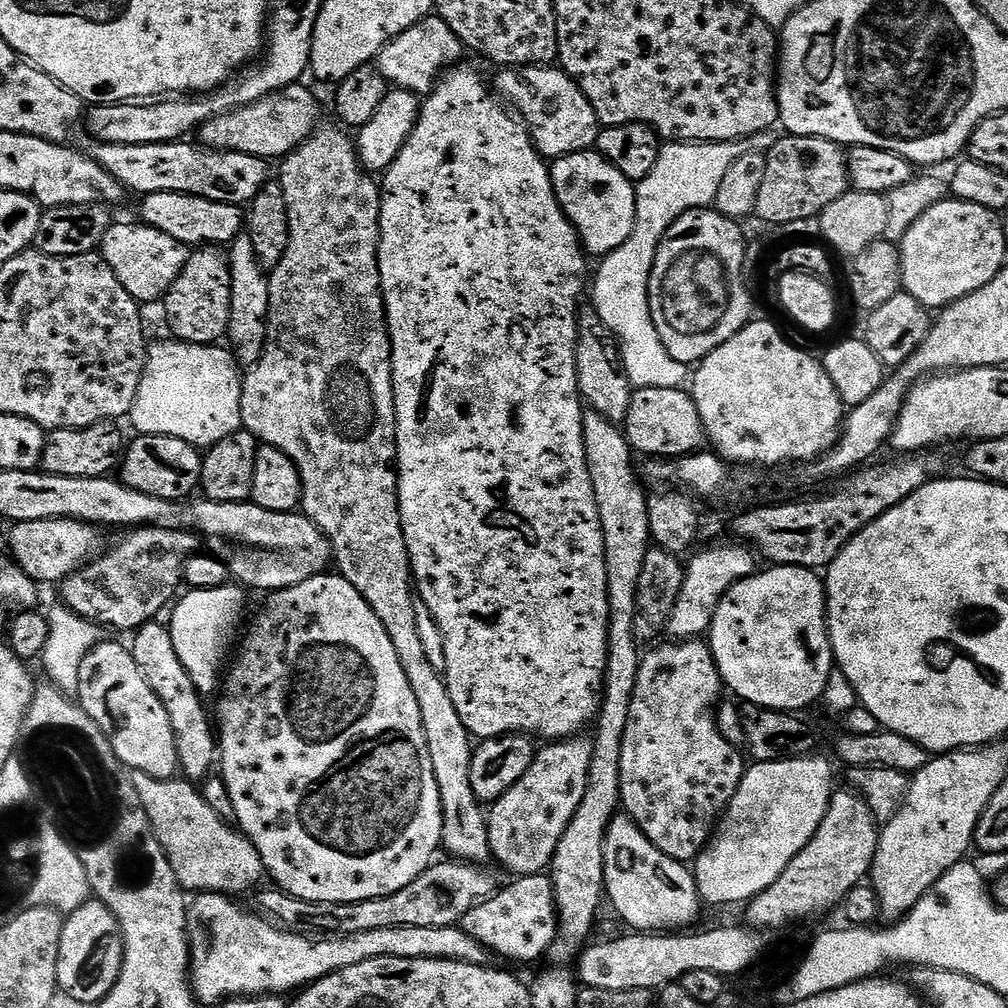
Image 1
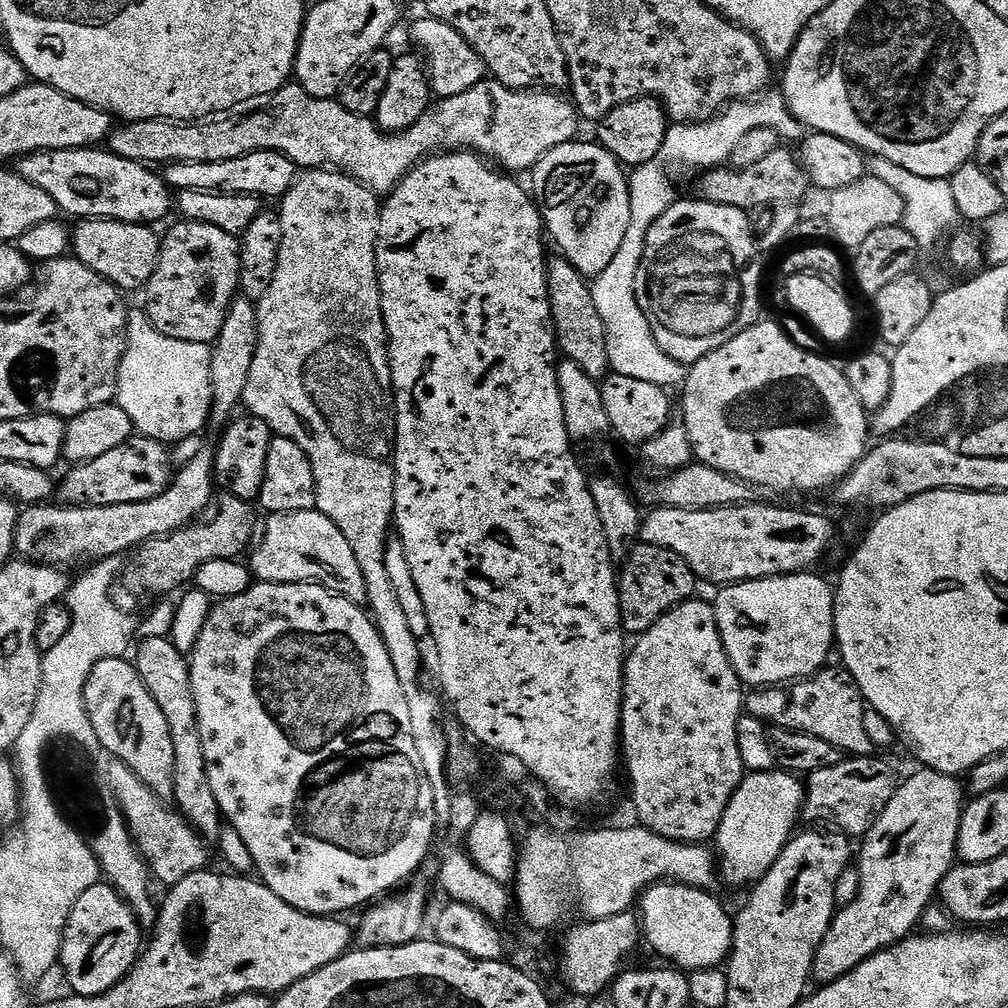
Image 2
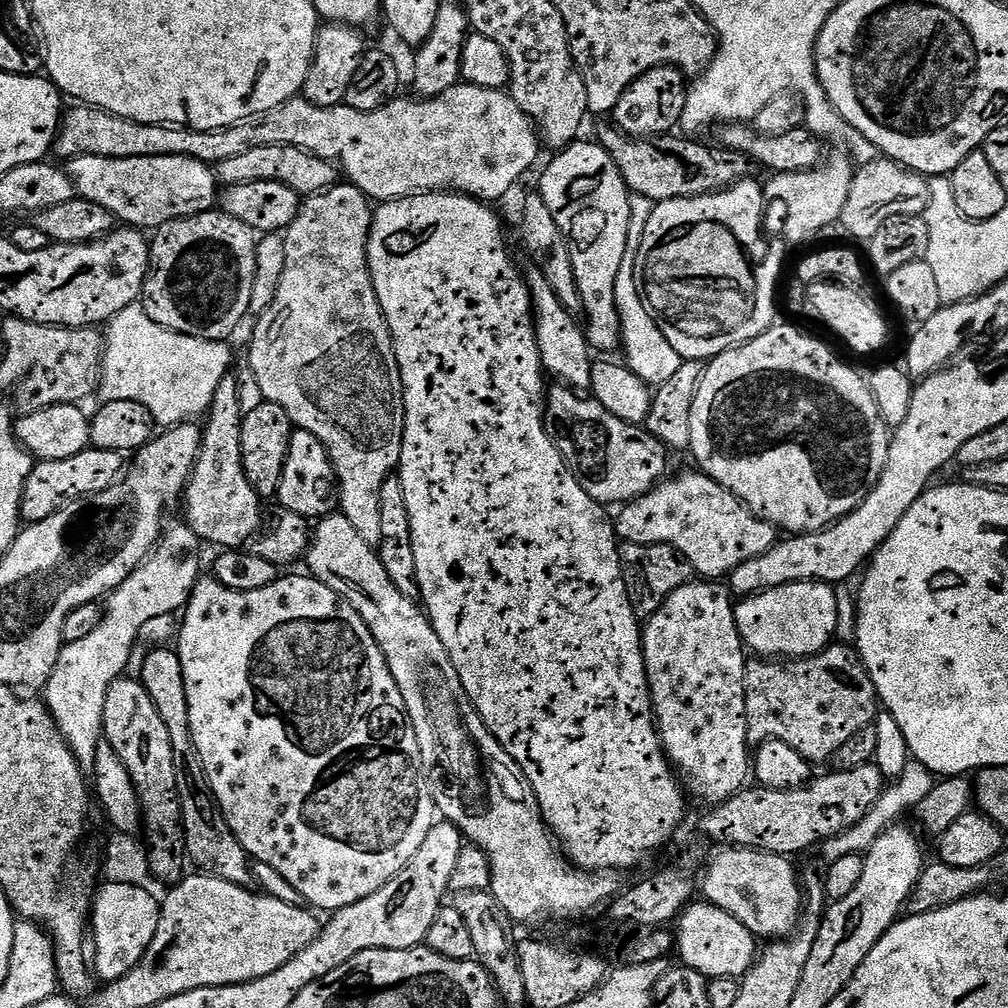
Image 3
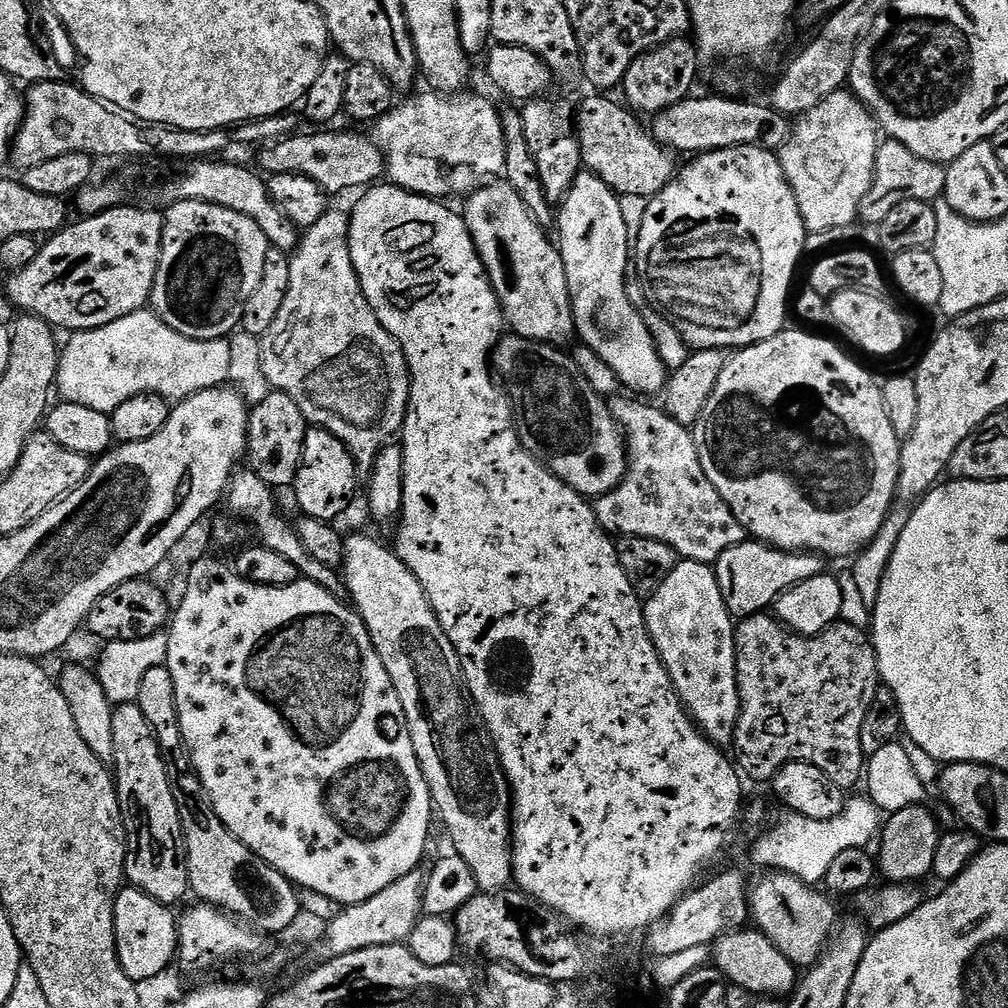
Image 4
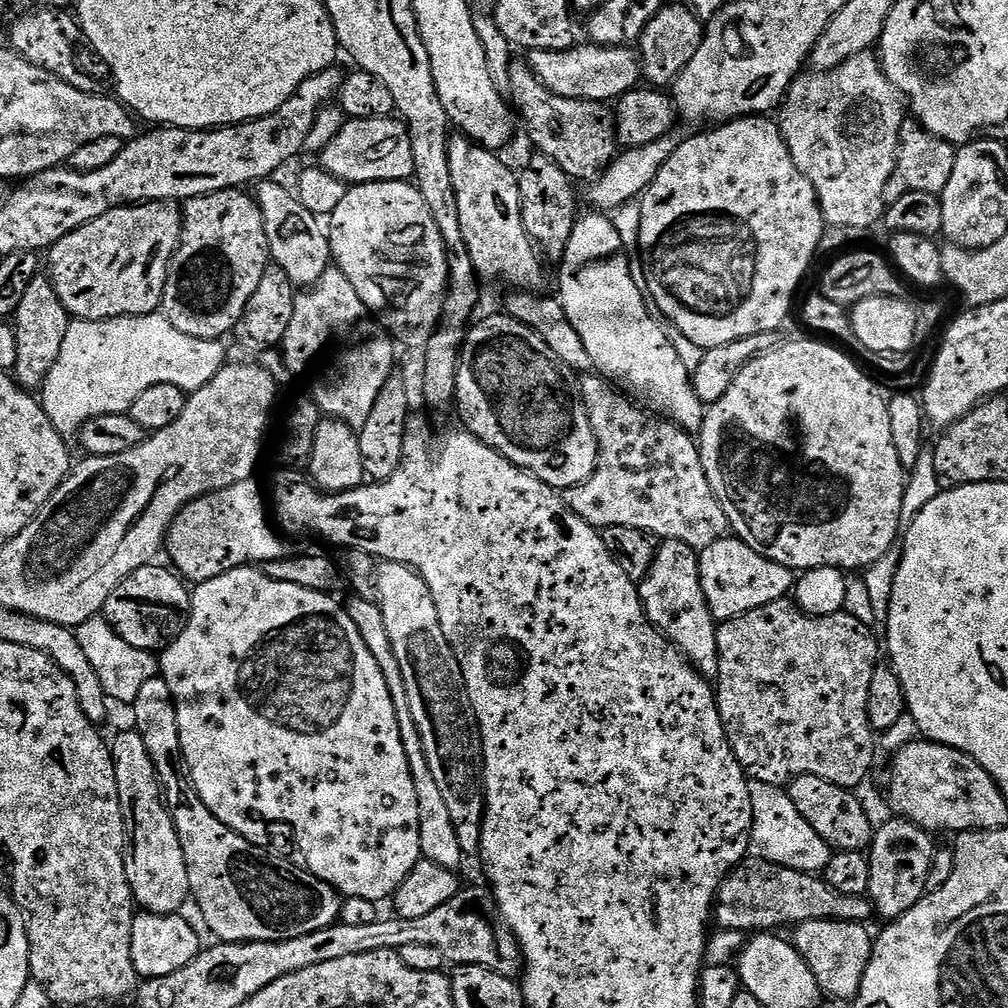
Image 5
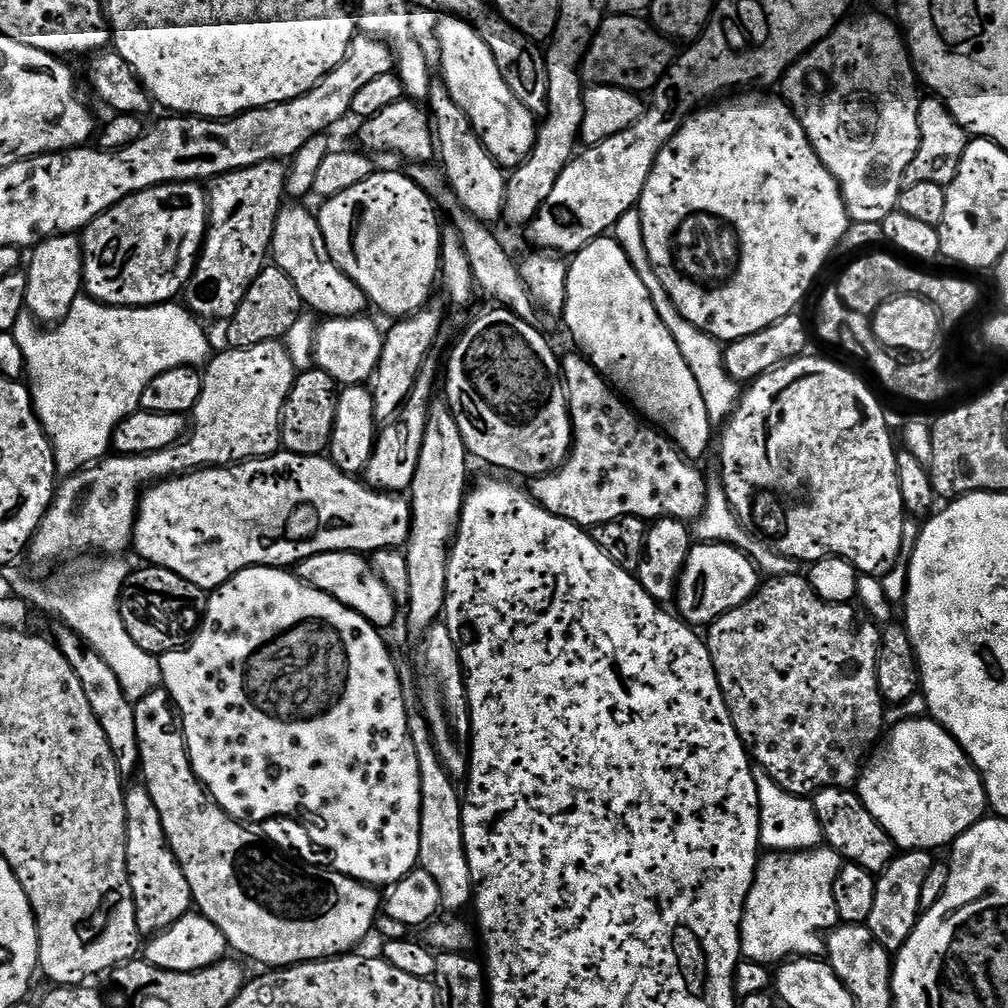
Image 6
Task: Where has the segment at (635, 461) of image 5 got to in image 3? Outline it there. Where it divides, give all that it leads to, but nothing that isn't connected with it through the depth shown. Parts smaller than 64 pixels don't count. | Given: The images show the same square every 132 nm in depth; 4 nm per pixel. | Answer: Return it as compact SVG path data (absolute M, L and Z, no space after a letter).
M699 470L669 475L637 500L630 500L614 516L616 535L626 544L669 544L690 562L697 577L713 582L731 577L742 562L766 554L776 545L778 530L760 520L730 490Z

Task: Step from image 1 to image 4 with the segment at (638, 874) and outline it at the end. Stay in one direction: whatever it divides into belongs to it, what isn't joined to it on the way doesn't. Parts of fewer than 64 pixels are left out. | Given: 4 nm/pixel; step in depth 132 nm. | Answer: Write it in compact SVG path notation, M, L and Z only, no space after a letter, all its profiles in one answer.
M759 930L729 932L714 944L714 964L724 974L728 984L737 984L753 994L764 998L784 998L795 989L798 983L798 969L790 963L786 954L770 942Z

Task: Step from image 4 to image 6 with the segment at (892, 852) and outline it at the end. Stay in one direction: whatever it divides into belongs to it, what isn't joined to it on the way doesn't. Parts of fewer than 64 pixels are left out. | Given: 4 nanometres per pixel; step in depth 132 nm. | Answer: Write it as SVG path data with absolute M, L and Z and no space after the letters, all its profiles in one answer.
M928 850L901 851L883 872L876 876L876 893L874 906L870 910L870 918L866 927L874 938L889 954L899 952L900 947L910 938L915 930L916 923L920 921L922 909L922 885L926 883L926 874L930 874L934 863L933 853Z

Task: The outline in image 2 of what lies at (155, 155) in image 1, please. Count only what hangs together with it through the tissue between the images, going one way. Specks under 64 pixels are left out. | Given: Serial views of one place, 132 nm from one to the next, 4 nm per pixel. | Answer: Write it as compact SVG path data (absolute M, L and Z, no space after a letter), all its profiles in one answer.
M251 152L242 158L230 158L230 162L178 162L169 164L162 172L169 188L185 192L225 192L226 194L250 194L267 198L282 198L295 182L298 169L295 162L280 152Z

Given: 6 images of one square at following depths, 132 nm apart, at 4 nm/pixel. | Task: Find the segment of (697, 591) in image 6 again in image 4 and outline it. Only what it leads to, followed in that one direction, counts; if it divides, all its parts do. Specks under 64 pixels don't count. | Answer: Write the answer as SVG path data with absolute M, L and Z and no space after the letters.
M745 539L738 546L730 546L715 562L718 590L722 590L722 602L734 618L755 616L771 609L776 599L786 590L798 586L815 576L825 575L825 557L814 552L783 552L759 540Z

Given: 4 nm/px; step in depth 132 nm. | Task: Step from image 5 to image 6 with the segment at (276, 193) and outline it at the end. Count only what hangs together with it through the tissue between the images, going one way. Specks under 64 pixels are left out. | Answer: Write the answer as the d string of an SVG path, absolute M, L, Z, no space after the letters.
M304 206L292 207L296 208L281 208L274 226L270 256L276 259L273 260L275 267L282 269L286 278L294 282L298 294L313 313L321 312L324 318L365 315L370 308L366 294L330 258L326 242L320 237L319 219L300 208Z

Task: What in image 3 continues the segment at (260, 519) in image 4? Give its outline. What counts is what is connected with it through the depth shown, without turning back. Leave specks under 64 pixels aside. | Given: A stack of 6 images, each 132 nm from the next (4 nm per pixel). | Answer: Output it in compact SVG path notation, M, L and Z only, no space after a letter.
M229 374L218 382L214 398L203 417L200 453L182 497L183 522L205 545L217 544L220 550L243 549L262 528L262 501L250 486L242 466L240 431L243 421L244 413L239 409L237 377Z

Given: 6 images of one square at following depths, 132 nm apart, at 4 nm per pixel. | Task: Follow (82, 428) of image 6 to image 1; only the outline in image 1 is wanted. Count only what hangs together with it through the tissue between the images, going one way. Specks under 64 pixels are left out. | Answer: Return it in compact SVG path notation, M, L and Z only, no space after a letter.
M167 339L147 345L142 382L130 421L139 435L182 438L182 442L190 442L195 448L210 449L222 438L241 431L244 393L241 369L227 347Z

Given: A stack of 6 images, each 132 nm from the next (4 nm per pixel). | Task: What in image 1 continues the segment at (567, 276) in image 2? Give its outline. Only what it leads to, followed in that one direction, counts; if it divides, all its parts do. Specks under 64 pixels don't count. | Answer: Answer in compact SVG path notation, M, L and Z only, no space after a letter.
M592 306L581 307L576 317L576 377L583 403L612 424L623 425L634 389L624 373L620 345Z

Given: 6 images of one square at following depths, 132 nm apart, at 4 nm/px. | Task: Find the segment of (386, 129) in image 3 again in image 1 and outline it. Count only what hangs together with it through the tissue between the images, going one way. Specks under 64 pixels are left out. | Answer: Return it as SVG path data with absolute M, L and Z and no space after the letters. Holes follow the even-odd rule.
M508 66L497 72L500 73L496 76L496 88L494 84L495 95L515 109L541 156L569 156L571 152L587 152L595 145L600 137L601 122L586 94L582 94L580 87L565 74L563 68ZM303 83L291 84L289 88L283 88L281 92L270 94L244 108L236 108L232 112L218 114L214 118L210 118L198 129L199 143L205 148L211 148L213 152L250 154L269 162L290 155L298 145L305 144L318 127L316 119L320 116L320 108L316 105L316 96L310 89L304 87Z

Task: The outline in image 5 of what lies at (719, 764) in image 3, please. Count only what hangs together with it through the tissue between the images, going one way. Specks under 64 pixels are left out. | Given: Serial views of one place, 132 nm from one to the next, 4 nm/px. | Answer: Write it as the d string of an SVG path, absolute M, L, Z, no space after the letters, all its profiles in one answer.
M663 541L657 547L648 576L639 581L638 587L648 623L653 624L701 676L714 678L718 674L718 621L712 617L706 594L702 594L697 549L686 546L686 542Z

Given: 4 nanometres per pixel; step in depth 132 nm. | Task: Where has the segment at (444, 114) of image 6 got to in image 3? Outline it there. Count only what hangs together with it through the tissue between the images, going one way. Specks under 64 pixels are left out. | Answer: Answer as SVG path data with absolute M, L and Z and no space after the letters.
M529 271L526 276L526 284L530 289L531 311L536 327L536 342L540 351L540 361L544 364L544 371L553 381L567 384L569 388L577 390L591 389L590 374L594 363L593 357L588 357L590 345L585 329L575 324L573 313L558 302L558 296L554 290L550 290L550 284L546 282L544 275L538 271Z

